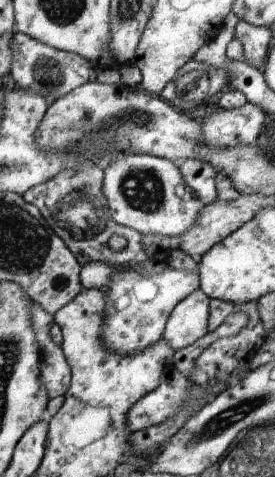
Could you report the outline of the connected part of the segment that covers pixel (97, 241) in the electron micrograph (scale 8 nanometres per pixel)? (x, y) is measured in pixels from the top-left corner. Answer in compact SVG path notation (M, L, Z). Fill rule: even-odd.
M88 163L77 164L59 172L58 176L30 188L24 194L27 202L40 208L42 215L54 228L54 231L65 241L65 244L75 253L83 266L91 261L105 260L109 264L141 264L150 260L143 246L143 235L138 230L117 225L111 216L107 196L100 189L104 170ZM120 236L127 240L125 250L113 250L111 240Z

